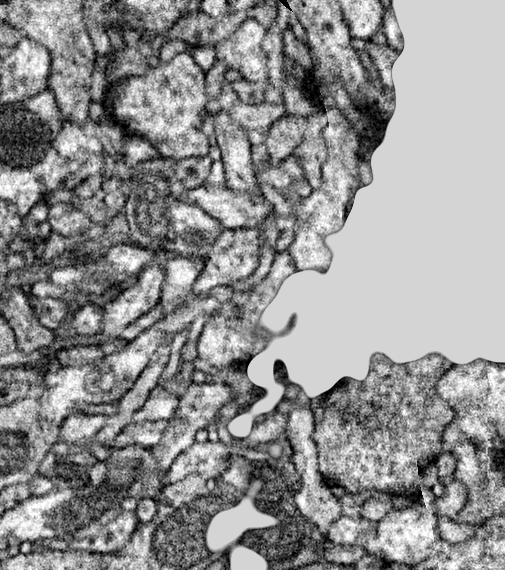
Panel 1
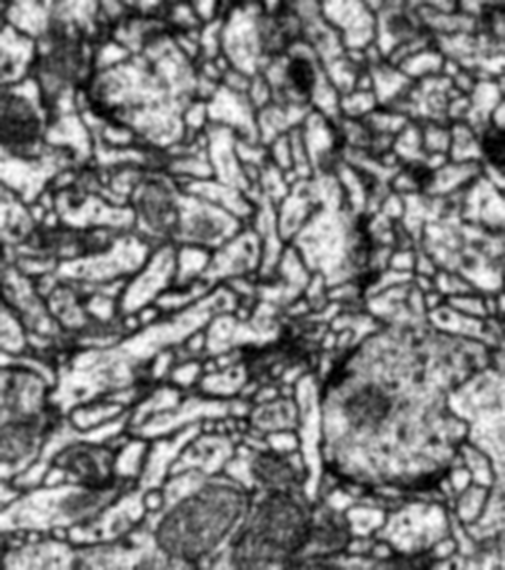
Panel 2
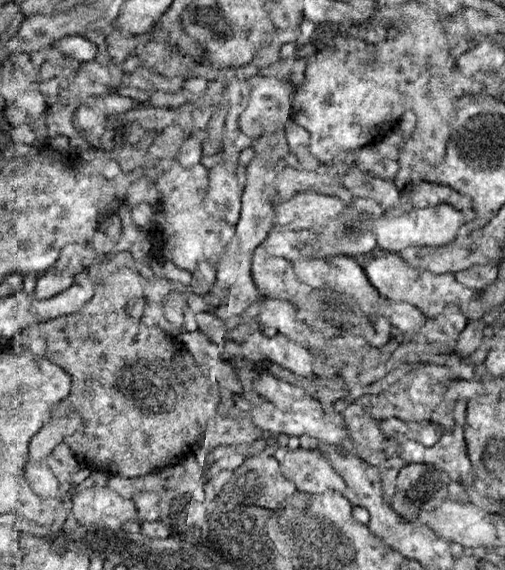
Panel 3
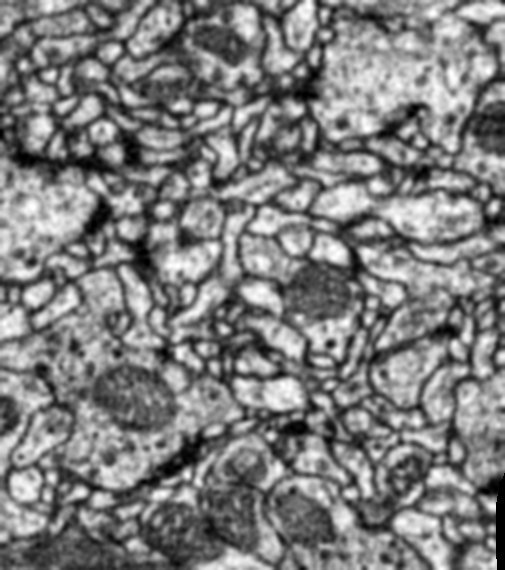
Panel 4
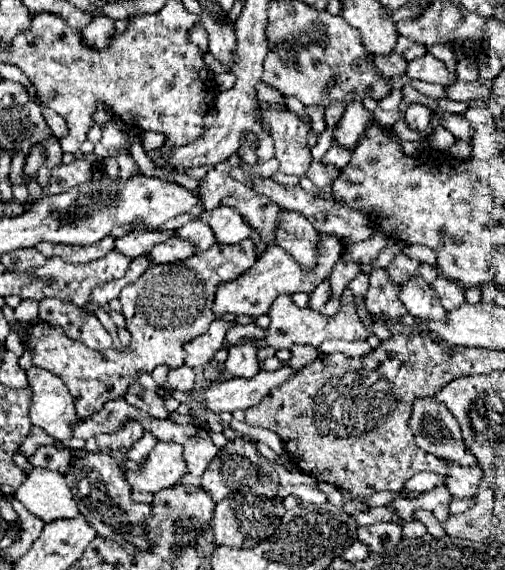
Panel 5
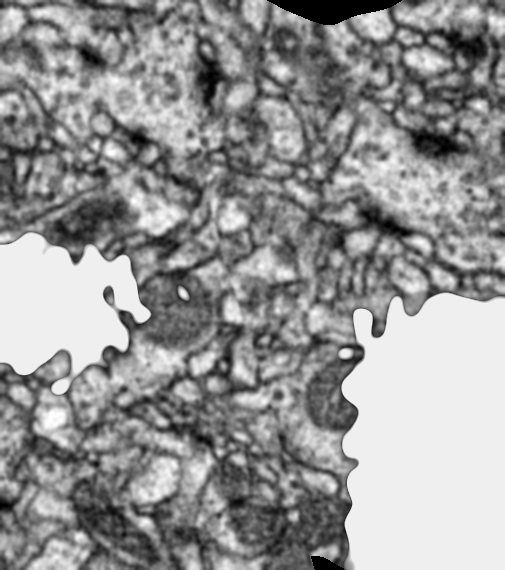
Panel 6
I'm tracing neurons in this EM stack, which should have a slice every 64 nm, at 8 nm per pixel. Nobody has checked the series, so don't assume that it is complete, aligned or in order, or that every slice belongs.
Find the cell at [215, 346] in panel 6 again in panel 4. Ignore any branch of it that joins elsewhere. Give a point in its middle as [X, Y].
[281, 337]

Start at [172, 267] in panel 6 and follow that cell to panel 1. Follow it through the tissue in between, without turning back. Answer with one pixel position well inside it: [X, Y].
[122, 310]

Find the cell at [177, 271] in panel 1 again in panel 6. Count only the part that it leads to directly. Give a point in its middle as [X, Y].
[210, 237]

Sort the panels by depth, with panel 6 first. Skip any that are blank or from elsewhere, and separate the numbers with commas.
6, 5, 4, 3, 2, 1

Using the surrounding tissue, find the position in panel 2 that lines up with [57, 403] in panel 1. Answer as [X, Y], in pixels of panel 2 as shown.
[65, 393]

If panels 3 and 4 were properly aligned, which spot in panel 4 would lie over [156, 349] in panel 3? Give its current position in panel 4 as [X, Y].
[139, 362]

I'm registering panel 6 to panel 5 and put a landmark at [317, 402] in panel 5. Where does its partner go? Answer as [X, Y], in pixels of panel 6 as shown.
[314, 390]

